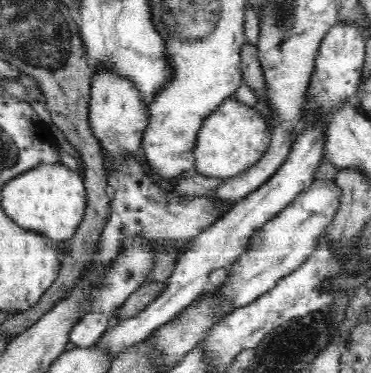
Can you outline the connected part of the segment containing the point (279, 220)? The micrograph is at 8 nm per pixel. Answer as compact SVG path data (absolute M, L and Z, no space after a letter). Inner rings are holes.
M315 180L310 188L302 191L286 208L263 224L250 238L247 250L229 268L222 288L215 290L215 306L221 308L219 322L232 312L248 306L253 300L268 292L280 279L300 267L316 248L318 238L326 231L339 206L339 190L334 181Z

